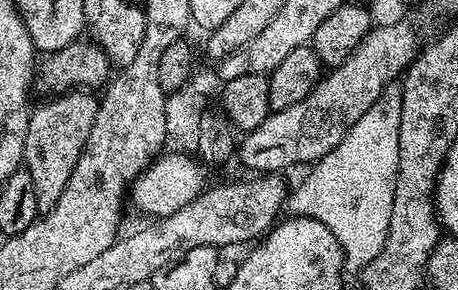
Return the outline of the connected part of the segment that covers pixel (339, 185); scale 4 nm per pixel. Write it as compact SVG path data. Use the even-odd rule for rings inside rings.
M393 82L387 84L382 90L382 94L378 94L378 98L374 102L374 106L370 106L370 110L366 110L366 114L362 114L362 118L358 118L358 122L354 122L354 126L350 126L350 130L342 138L342 142L338 146L334 146L334 150L330 150L330 154L326 154L320 160L315 161L311 165L310 170L304 176L304 181L297 186L296 189L289 191L286 196L286 208L292 216L305 216L306 218L314 218L318 222L322 222L322 226L326 226L326 230L330 230L330 234L334 234L334 238L338 242L338 246L344 251L345 269L362 270L370 262L374 262L374 258L378 258L378 254L382 250L382 246L386 242L386 234L390 230L390 218L392 217L392 207L394 206L394 186L396 185L396 175L398 174L398 126L402 126L402 87L399 83Z

